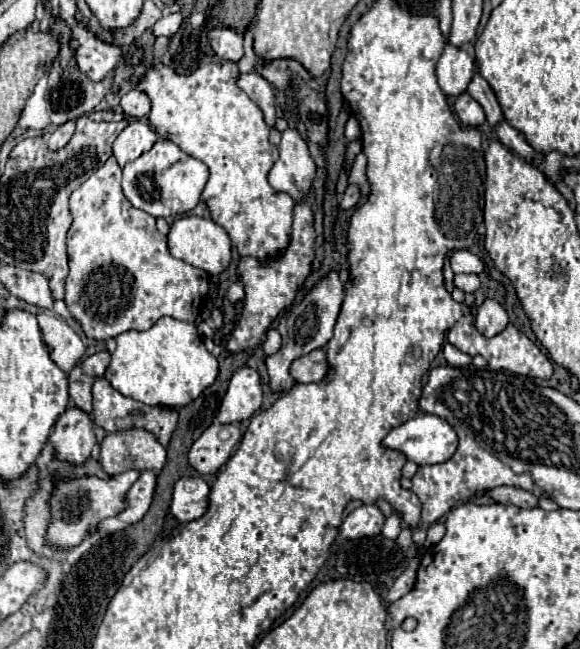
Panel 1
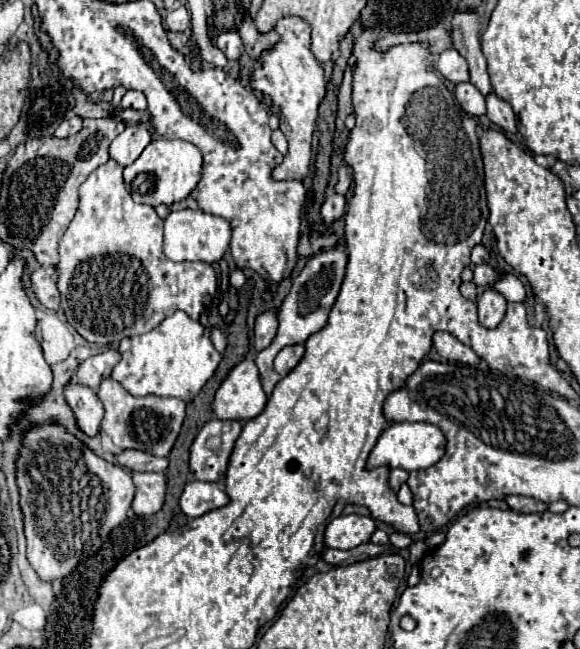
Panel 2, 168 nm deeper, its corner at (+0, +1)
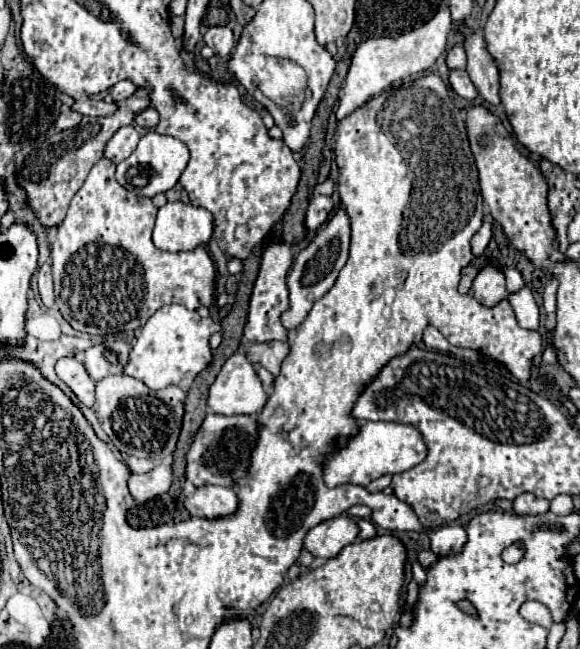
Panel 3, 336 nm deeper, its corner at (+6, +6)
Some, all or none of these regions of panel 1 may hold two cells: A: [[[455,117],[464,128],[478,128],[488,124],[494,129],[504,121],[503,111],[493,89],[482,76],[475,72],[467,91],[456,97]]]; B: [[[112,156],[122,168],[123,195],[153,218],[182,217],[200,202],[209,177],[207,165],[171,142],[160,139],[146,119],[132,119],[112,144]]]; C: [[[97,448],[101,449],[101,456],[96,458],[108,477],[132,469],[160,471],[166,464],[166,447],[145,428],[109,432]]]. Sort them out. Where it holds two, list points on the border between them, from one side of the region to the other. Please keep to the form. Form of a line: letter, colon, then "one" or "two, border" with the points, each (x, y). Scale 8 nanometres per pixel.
A: two, border (467, 91), (482, 108), (487, 123)
B: two, border (158, 137), (148, 150), (129, 161), (122, 168)
C: one

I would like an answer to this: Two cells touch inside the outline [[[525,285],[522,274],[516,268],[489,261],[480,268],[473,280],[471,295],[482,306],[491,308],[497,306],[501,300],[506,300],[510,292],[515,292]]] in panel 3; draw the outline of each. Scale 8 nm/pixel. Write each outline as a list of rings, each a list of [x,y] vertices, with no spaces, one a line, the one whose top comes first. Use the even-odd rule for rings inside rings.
[[[489,261],[486,266],[480,268],[480,272],[473,280],[471,295],[486,308],[497,306],[501,300],[506,300],[510,294],[507,292],[502,267],[504,267],[502,262]]]
[[[504,265],[502,275],[505,275],[507,292],[515,292],[525,285],[522,274],[516,268]]]

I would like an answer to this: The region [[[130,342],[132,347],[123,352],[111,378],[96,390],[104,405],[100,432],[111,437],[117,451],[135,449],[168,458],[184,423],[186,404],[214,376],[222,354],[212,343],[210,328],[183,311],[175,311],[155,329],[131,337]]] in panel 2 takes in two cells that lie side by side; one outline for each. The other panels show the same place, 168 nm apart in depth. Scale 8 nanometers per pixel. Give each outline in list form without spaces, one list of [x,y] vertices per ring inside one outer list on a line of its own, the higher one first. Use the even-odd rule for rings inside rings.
[[[175,311],[155,329],[131,337],[130,342],[132,347],[123,352],[118,365],[113,368],[111,378],[137,397],[156,395],[191,402],[214,376],[222,360],[222,354],[212,343],[210,328],[203,327],[183,311]]]
[[[113,378],[105,379],[96,393],[104,405],[100,432],[103,431],[111,437],[117,451],[135,449],[150,453],[154,457],[168,458],[186,417],[186,401],[156,395],[137,397],[131,395]]]

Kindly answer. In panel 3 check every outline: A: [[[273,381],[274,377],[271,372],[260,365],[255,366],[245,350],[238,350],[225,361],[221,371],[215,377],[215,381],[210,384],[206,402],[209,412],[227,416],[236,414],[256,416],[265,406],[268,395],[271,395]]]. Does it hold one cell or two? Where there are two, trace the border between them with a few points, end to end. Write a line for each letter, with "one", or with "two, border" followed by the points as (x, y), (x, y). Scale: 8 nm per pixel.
A: two, border (255, 366), (256, 374), (267, 395)

